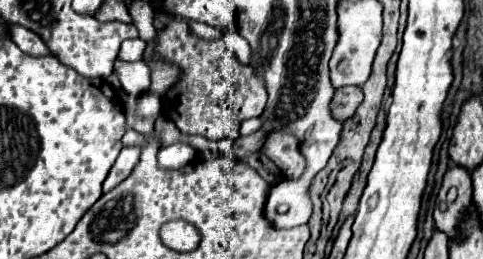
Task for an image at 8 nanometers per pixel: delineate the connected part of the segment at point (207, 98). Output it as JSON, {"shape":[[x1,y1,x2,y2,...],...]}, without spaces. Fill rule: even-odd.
{"shape":[[170,21,158,35,158,45,148,45,144,59,158,53,162,59,176,63,182,69,182,79,164,97,164,113,186,135,204,135,210,141,240,137,240,123,250,117,260,117,268,93,264,79,260,79,250,65,242,65,232,51,228,51,222,37,214,41,200,39,190,31,186,21]]}

